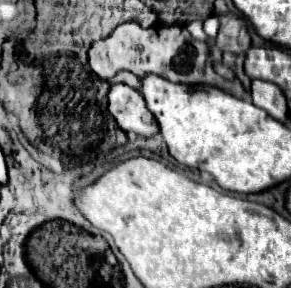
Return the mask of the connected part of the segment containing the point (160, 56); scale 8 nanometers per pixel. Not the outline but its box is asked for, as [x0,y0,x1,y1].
[88,23,234,91]

